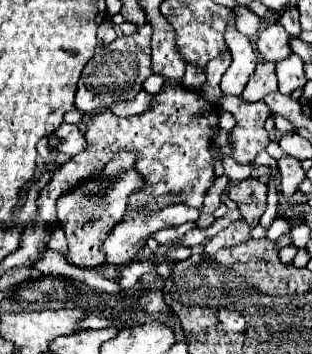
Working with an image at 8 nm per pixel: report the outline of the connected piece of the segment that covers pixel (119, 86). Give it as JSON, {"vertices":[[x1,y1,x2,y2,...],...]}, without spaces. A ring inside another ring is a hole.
{"vertices":[[143,23,135,35,115,39,113,43,99,49,85,65,77,85,75,107,83,113,91,113,99,107,111,107,113,103,129,101,143,89,143,81,151,75,151,25]]}

